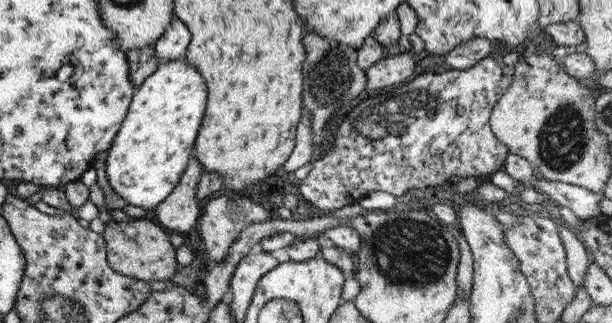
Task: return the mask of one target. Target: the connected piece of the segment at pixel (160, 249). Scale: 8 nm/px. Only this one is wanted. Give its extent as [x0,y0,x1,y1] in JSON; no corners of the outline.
[100,216,178,283]

